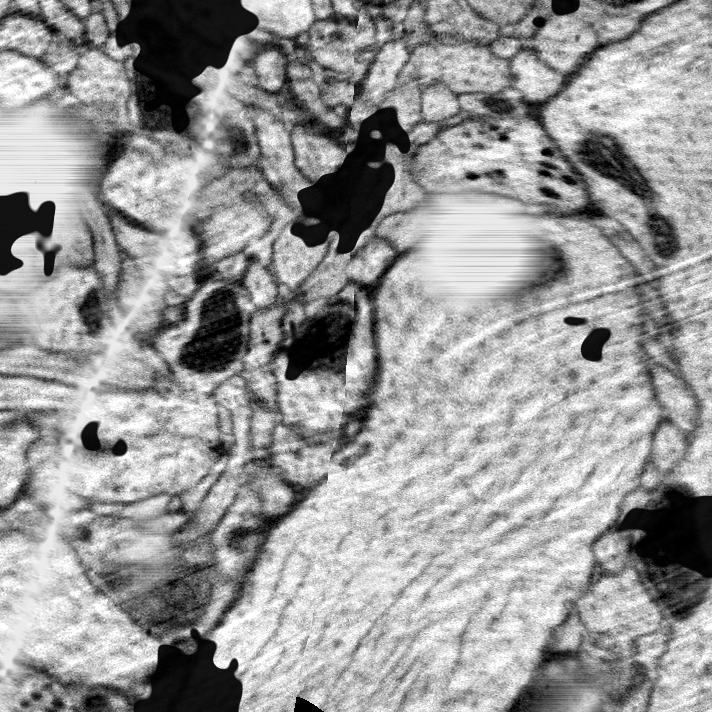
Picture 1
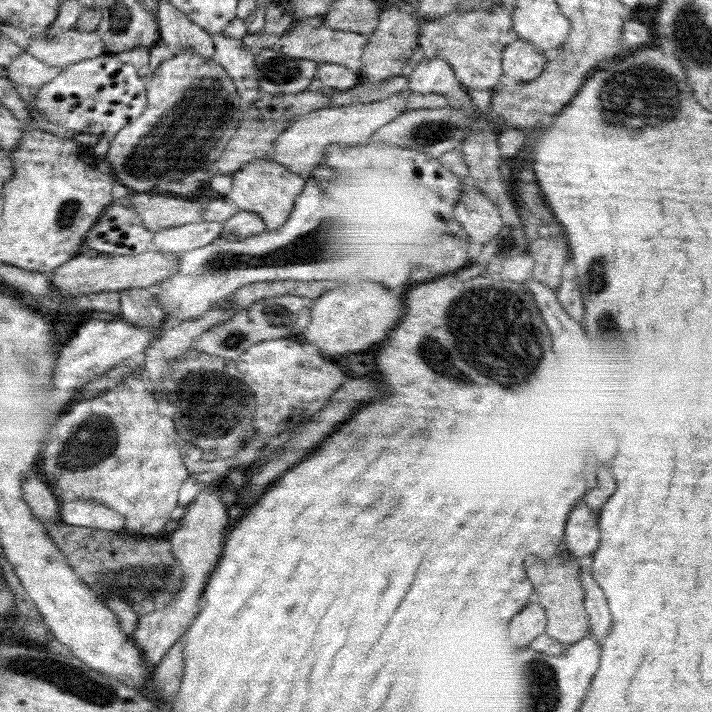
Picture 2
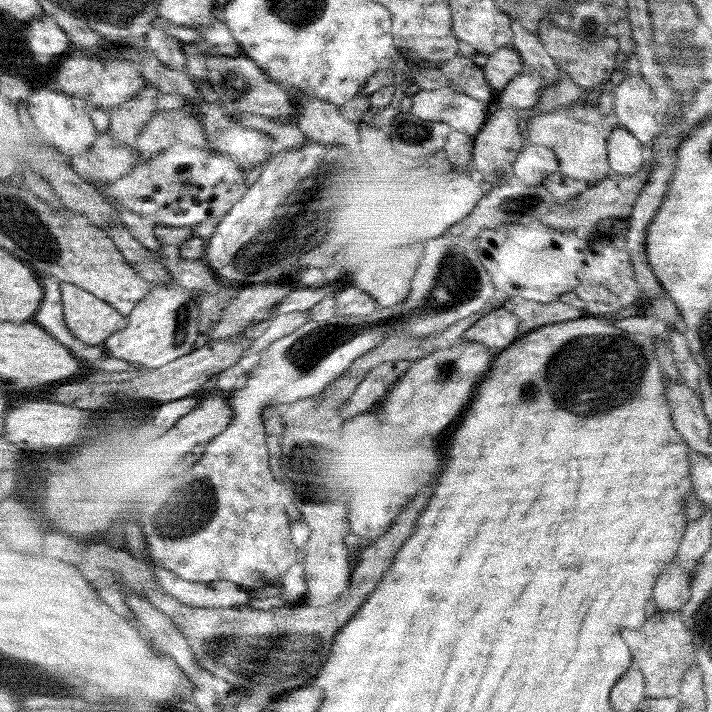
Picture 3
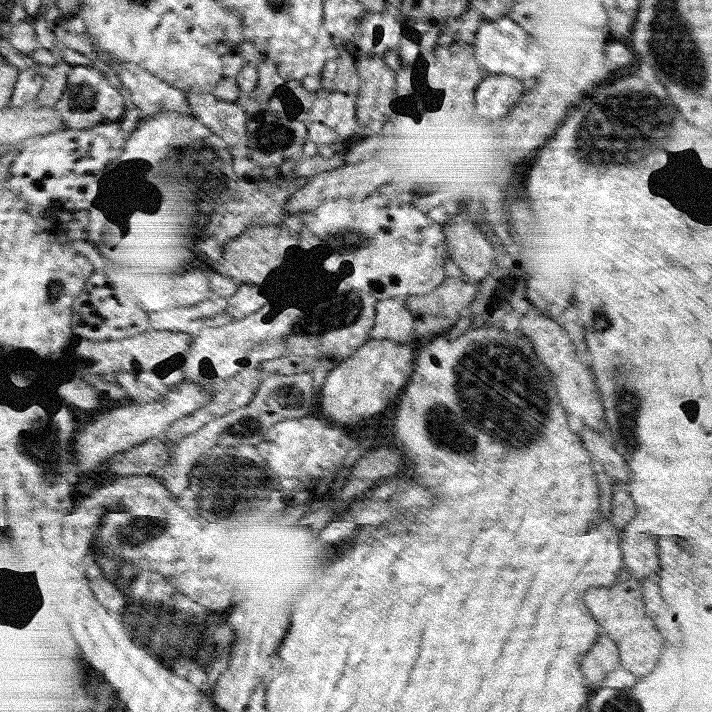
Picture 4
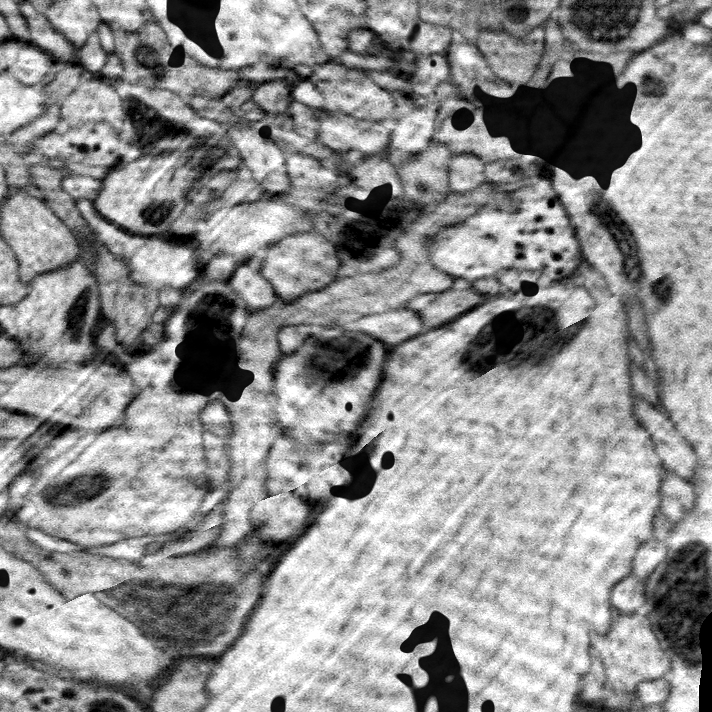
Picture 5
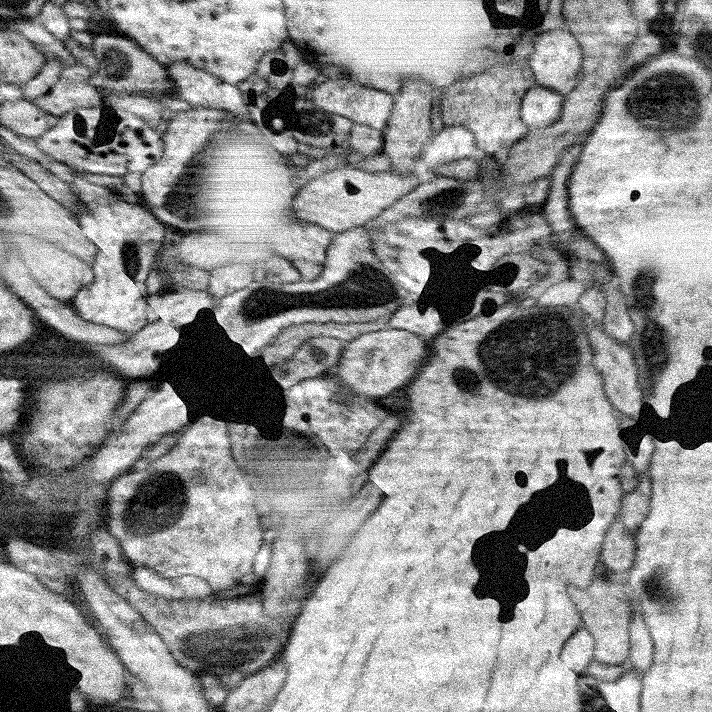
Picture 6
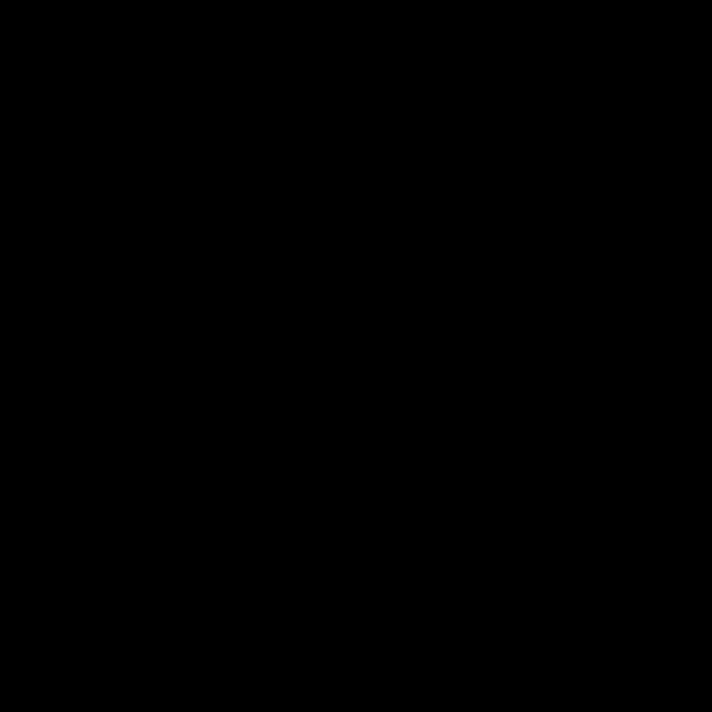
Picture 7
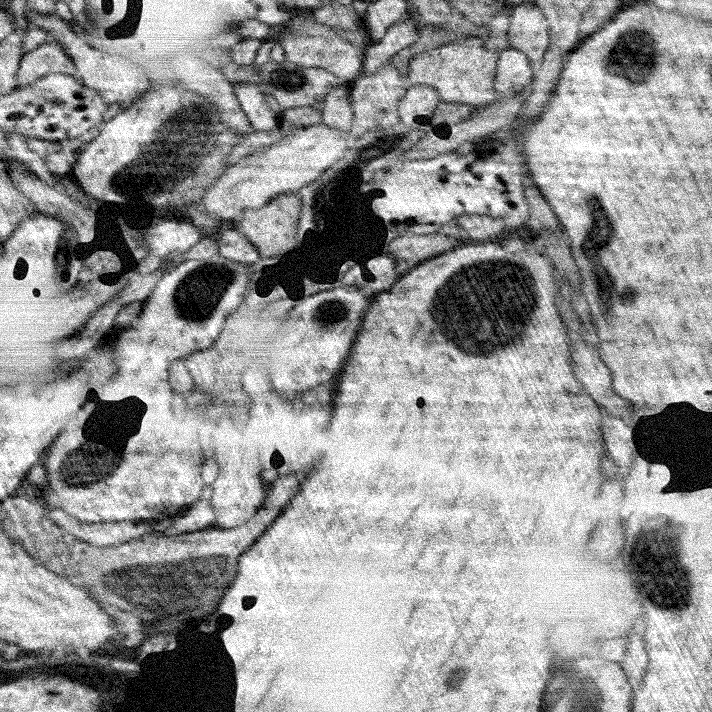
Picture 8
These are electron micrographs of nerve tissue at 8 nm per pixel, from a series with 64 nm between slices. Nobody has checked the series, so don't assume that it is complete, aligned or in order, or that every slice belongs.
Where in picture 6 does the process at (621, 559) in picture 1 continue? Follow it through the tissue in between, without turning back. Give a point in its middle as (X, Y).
(618, 552)

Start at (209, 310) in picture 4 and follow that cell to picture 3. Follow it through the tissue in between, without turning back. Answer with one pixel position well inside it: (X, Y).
(279, 327)

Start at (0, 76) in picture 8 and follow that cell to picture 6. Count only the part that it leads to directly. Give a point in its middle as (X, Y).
(38, 87)

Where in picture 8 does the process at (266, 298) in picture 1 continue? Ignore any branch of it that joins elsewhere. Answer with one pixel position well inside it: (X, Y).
(233, 244)

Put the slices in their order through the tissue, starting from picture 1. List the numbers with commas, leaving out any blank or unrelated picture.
1, 5, 8, 3, 6, 2, 4

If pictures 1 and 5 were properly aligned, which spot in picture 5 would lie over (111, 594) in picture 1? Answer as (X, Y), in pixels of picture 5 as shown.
(120, 609)

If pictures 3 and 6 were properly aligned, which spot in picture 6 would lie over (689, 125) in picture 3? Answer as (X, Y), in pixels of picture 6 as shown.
(609, 77)

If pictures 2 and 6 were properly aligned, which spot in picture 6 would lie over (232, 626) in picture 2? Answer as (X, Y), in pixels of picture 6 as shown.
(322, 675)

